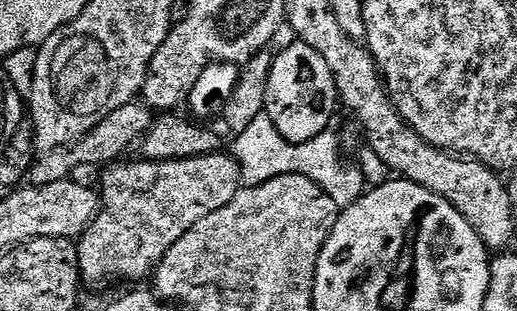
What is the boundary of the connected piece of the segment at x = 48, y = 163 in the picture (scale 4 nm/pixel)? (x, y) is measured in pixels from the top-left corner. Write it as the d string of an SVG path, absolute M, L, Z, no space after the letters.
M137 102L120 105L120 109L108 113L108 117L101 119L86 135L79 135L77 139L72 139L68 143L43 150L30 164L29 182L33 186L39 187L54 183L59 177L69 176L74 173L70 171L84 166L85 163L110 165L119 160L123 156L121 155L122 151L126 150L130 143L134 142L135 144L152 122L151 112L141 106L138 108L138 106Z

